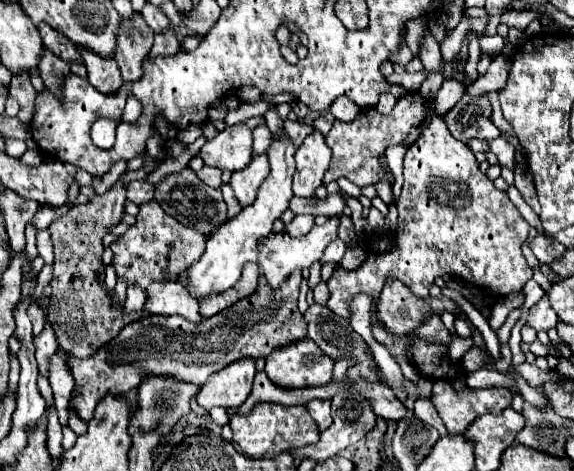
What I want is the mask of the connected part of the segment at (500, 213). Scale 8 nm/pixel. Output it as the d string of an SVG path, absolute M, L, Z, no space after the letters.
M438 115L430 119L406 151L398 213L394 249L388 253L370 253L356 271L338 267L326 283L330 289L328 309L332 313L348 319L348 305L358 293L370 293L376 301L388 277L404 281L418 297L428 295L438 275L458 275L498 297L522 291L526 281L532 279L532 269L522 255L522 243L528 237L530 225L522 219L508 195L498 191L478 169L470 147L456 141L448 133L446 121Z

